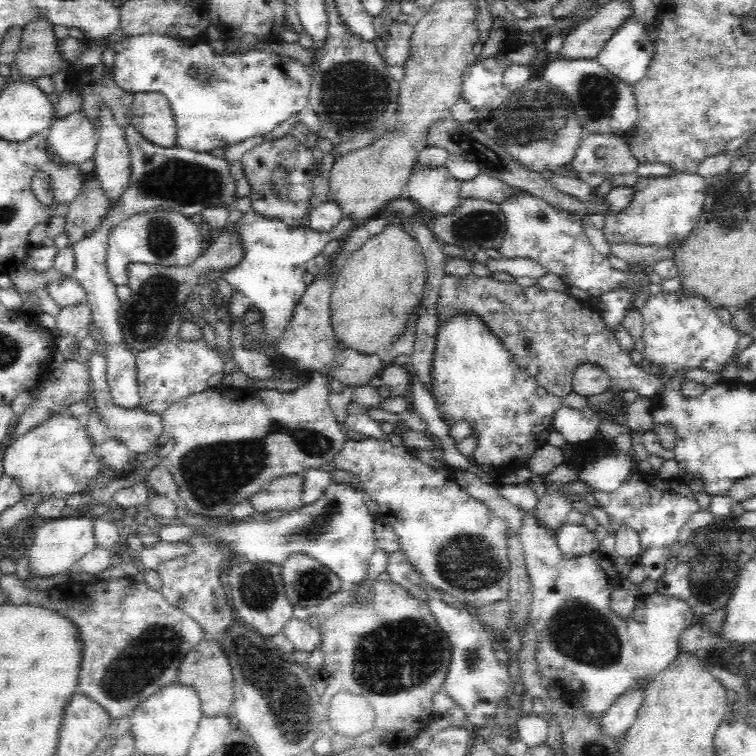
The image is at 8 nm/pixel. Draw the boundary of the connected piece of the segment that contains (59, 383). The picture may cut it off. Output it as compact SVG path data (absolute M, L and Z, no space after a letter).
M66 360L59 368L55 368L53 375L43 384L40 396L26 409L24 414L16 419L10 439L24 436L31 428L42 424L50 417L59 413L67 413L68 407L75 403L80 403L89 397L90 384L85 363Z

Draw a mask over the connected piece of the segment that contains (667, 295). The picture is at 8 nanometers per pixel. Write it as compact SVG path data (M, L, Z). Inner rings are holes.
M682 288L676 292L660 290L647 296L640 310L644 358L658 363L661 370L668 371L672 377L684 368L720 372L733 355L739 336L730 323L720 320L714 309L702 293L690 293Z

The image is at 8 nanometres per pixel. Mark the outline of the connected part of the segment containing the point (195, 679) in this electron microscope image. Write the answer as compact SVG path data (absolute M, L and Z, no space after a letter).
M203 641L182 660L176 677L178 687L191 688L198 697L203 717L228 717L233 704L232 669L216 642Z

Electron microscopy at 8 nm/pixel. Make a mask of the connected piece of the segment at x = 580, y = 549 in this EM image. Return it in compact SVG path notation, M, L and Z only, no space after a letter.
M566 519L556 532L558 545L566 555L581 555L599 550L599 542L592 528Z

